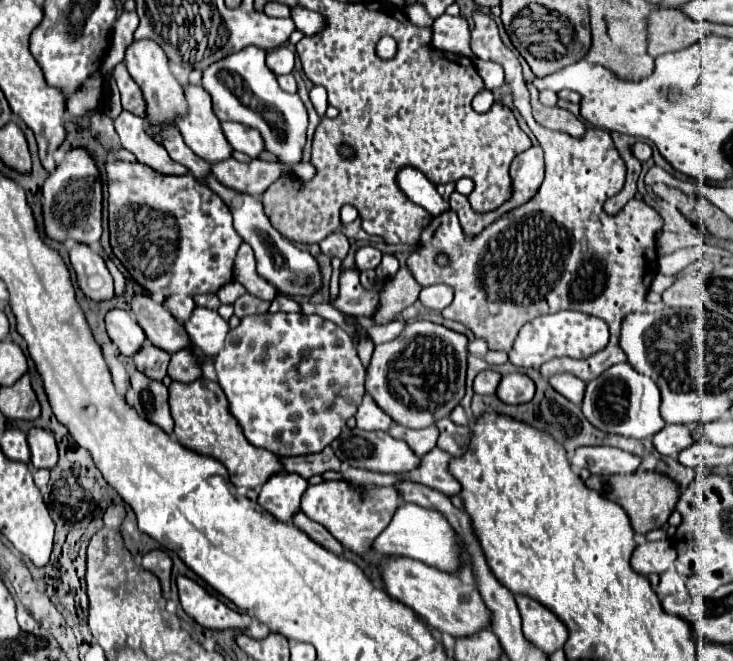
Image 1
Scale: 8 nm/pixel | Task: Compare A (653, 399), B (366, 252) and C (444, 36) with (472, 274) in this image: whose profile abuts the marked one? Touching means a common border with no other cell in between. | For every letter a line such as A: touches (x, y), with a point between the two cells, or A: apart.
A: touches (605, 370)
B: apart
C: touches (470, 47)

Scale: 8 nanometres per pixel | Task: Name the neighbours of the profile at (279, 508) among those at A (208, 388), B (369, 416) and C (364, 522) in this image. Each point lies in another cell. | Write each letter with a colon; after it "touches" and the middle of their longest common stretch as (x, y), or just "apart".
A: touches (269, 477)
B: apart
C: touches (302, 495)

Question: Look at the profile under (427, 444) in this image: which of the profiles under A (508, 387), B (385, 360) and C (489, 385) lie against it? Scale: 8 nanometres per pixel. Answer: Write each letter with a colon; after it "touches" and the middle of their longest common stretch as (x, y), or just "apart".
A: apart
B: touches (412, 427)
C: apart

